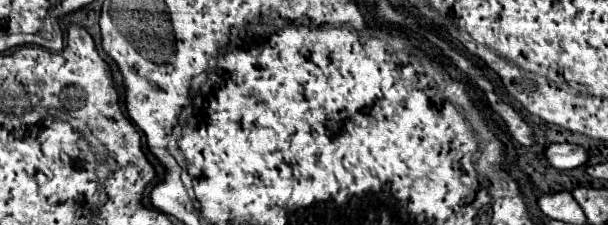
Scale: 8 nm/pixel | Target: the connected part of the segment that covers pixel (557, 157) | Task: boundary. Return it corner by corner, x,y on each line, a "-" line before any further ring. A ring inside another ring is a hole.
552,144
546,148
546,158
558,170
574,170
588,162
588,152
576,144

